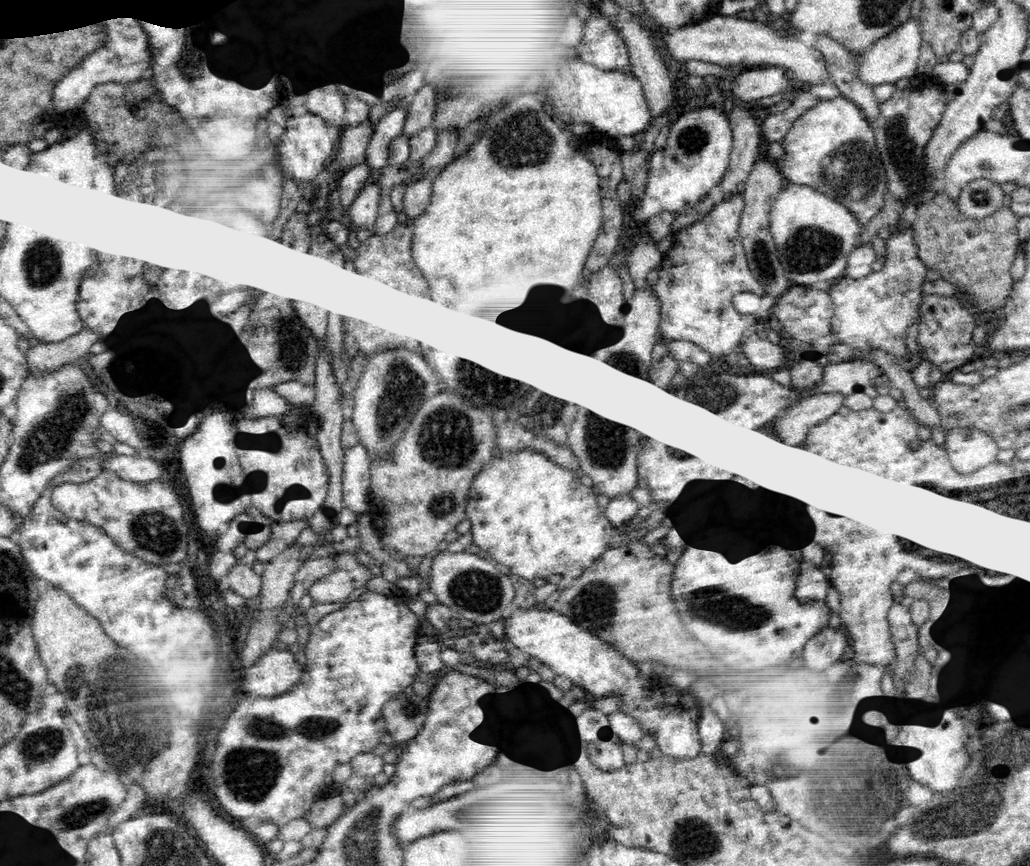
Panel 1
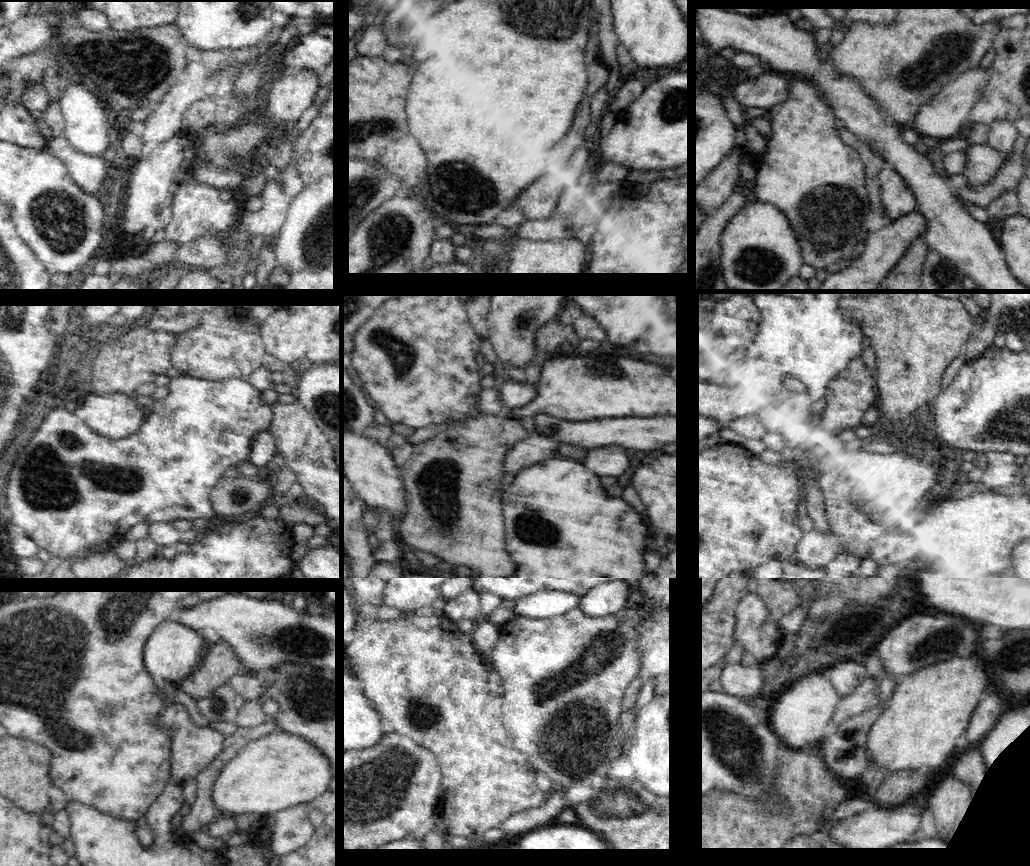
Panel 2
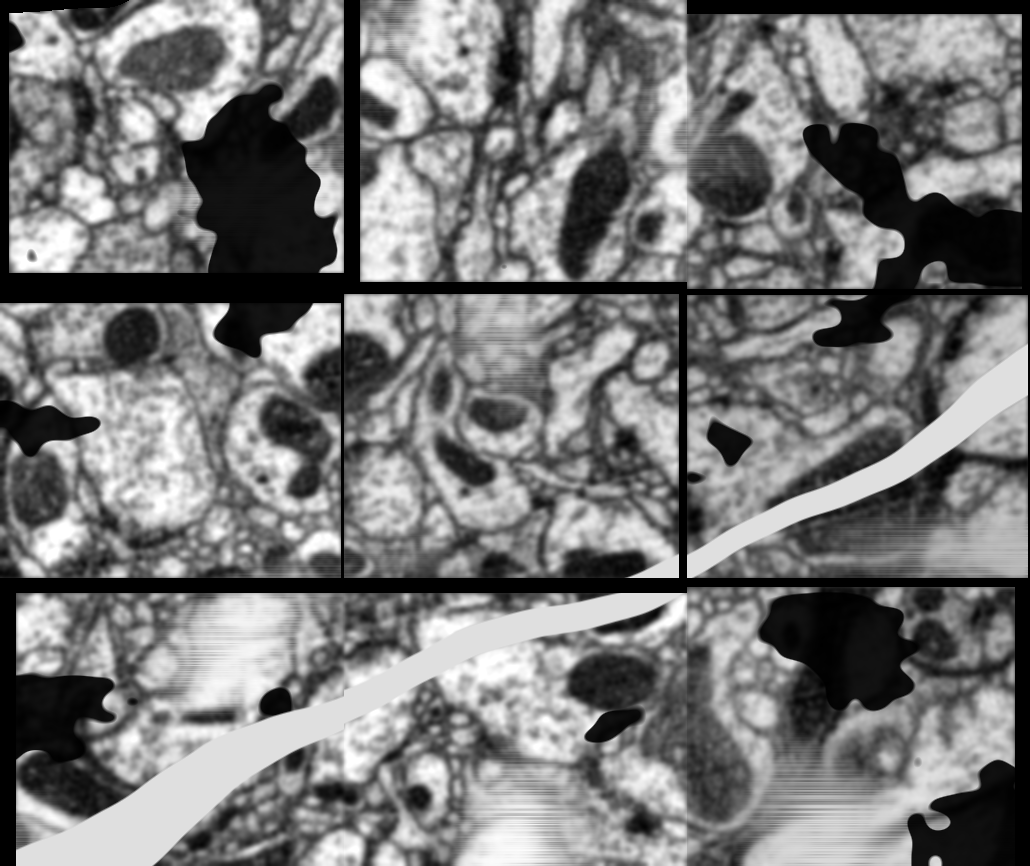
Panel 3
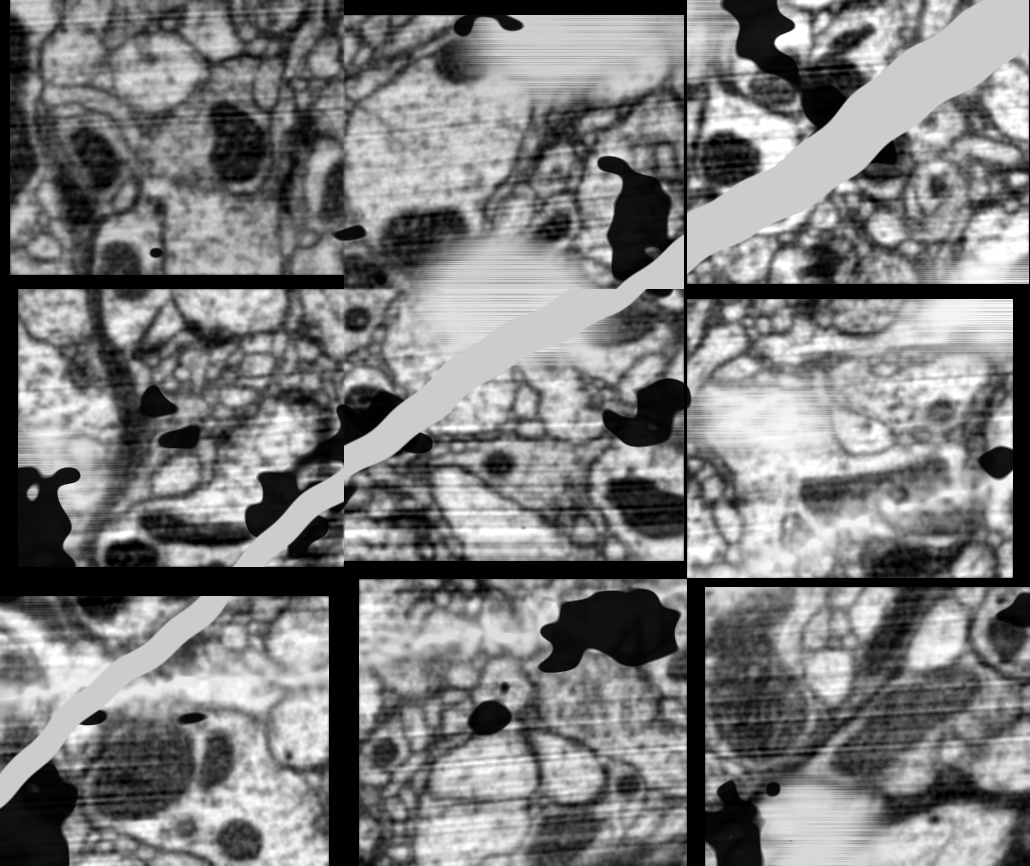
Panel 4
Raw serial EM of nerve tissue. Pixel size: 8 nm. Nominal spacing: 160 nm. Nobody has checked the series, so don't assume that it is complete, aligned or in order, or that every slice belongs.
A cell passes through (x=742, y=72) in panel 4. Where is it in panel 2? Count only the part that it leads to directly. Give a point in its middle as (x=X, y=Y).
(x=819, y=181)

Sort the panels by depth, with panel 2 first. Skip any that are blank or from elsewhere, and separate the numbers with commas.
2, 1, 4, 3

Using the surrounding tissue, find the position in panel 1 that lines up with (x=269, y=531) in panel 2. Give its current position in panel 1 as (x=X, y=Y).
(x=455, y=722)

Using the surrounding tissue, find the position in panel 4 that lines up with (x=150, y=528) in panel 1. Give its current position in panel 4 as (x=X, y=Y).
(x=60, y=322)

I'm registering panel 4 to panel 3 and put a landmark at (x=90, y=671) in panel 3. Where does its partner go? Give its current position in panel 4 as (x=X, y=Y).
(x=125, y=467)

